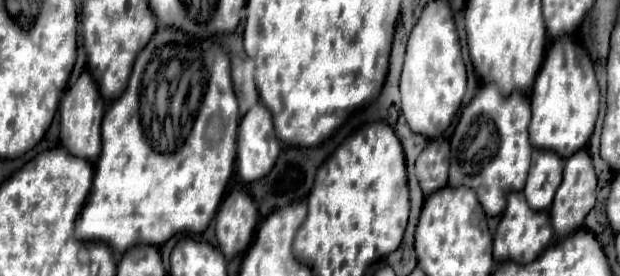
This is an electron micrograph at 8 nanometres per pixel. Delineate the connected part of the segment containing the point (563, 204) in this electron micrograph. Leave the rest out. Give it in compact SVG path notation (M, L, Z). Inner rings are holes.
M579 149L575 155L571 155L571 159L565 159L563 181L557 189L553 205L551 205L551 225L553 225L557 237L571 235L579 227L583 227L585 215L595 205L595 189L597 189L597 175L595 175L595 169L593 169L591 155L587 153L587 149Z

